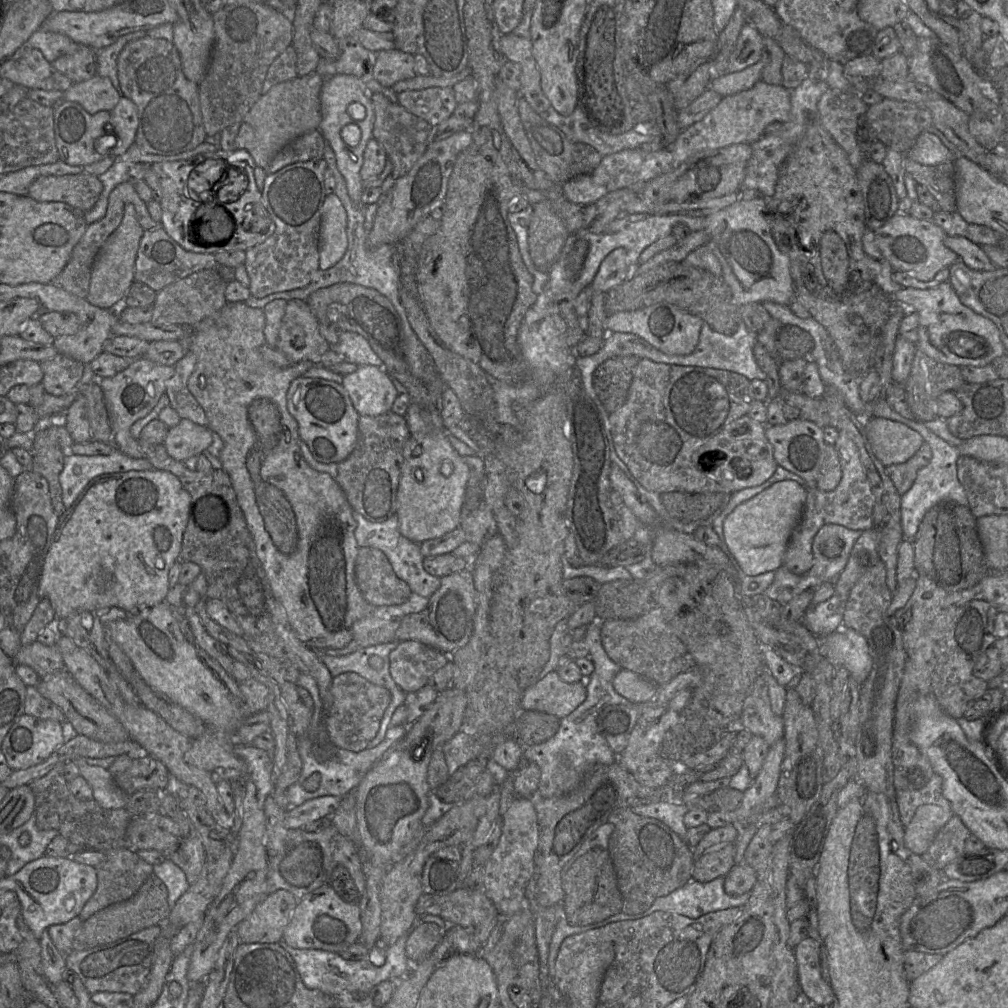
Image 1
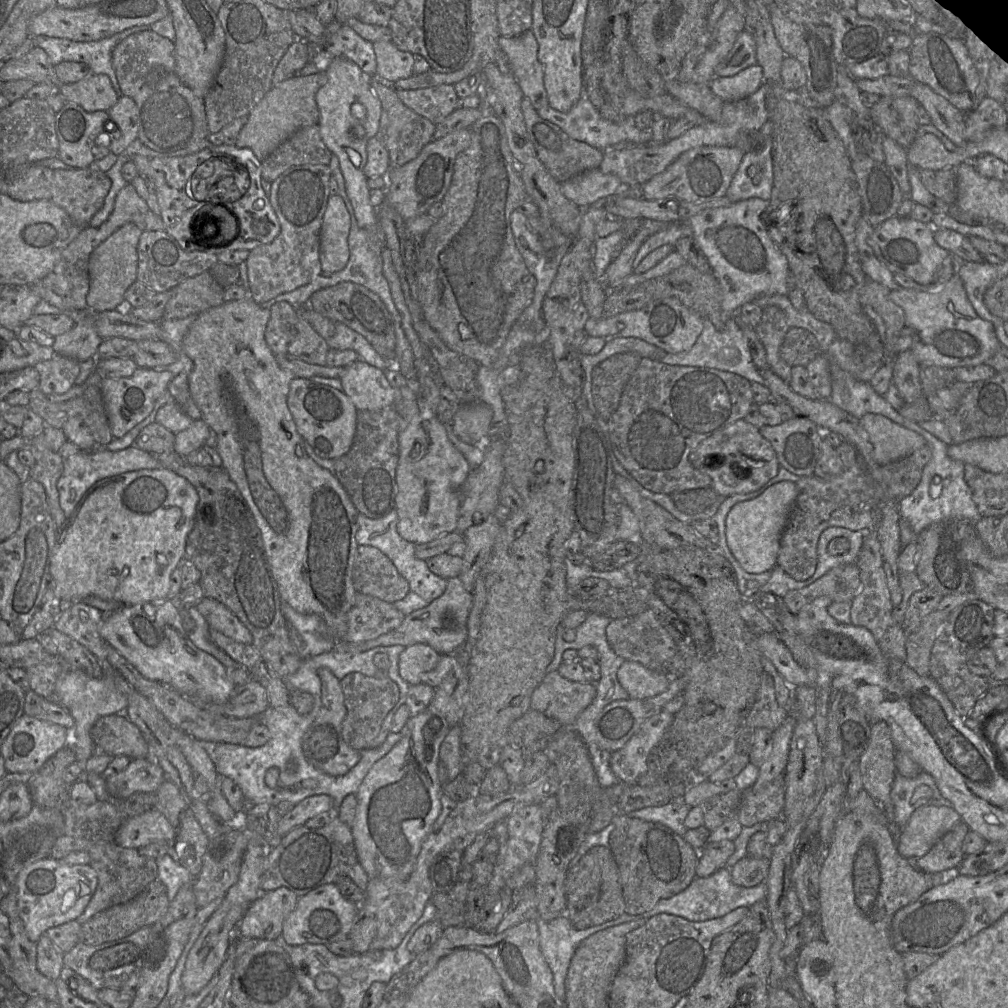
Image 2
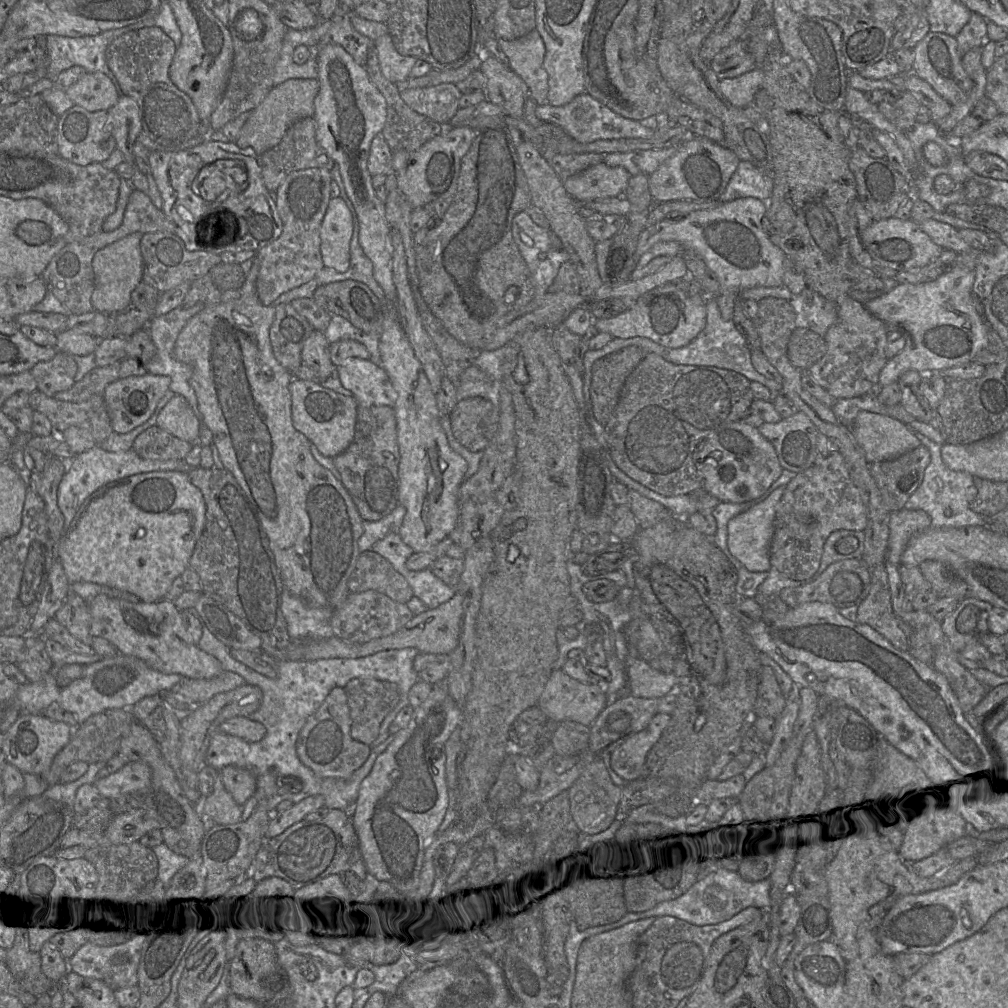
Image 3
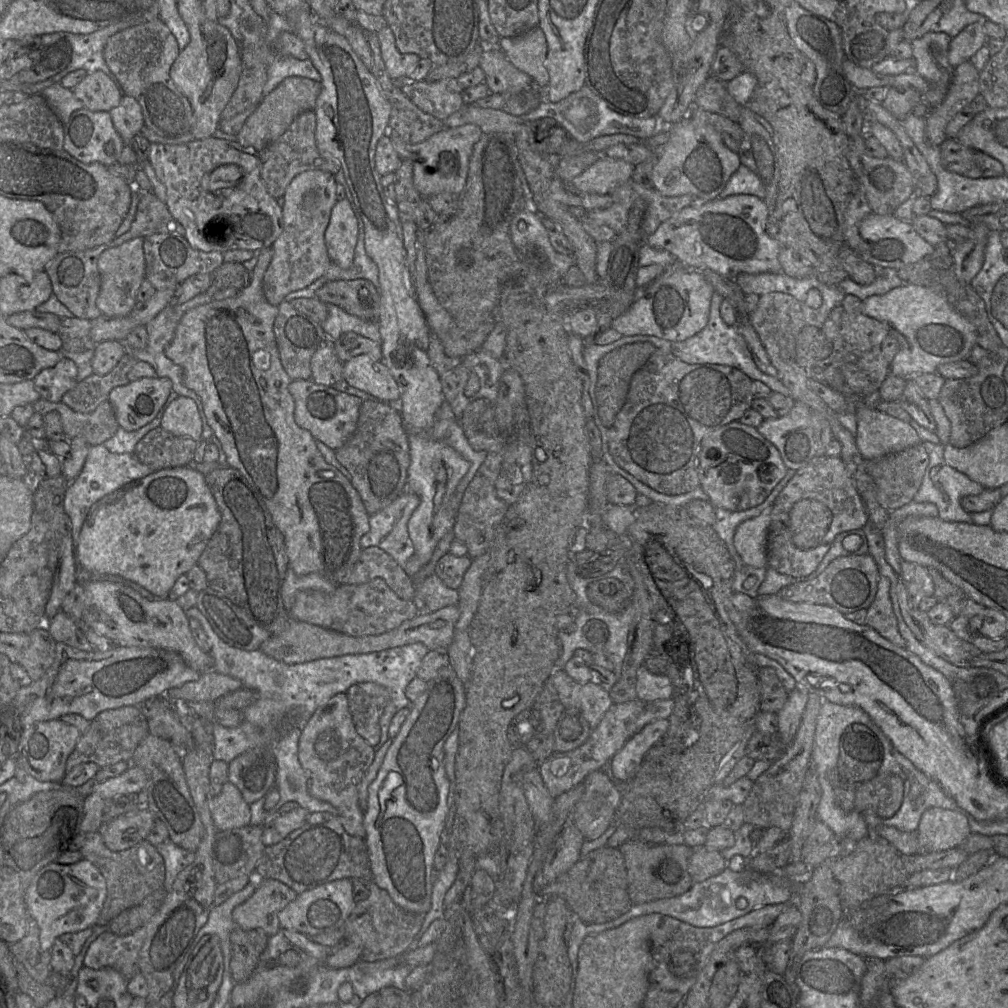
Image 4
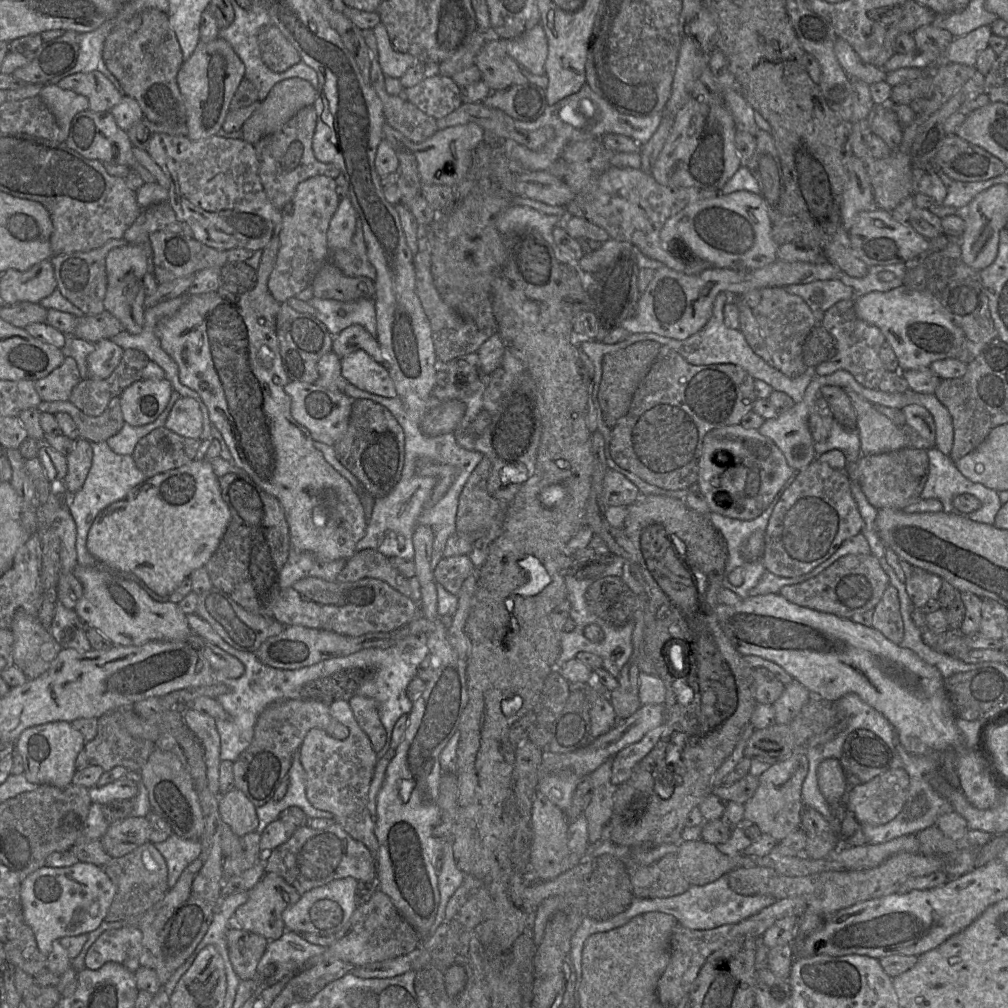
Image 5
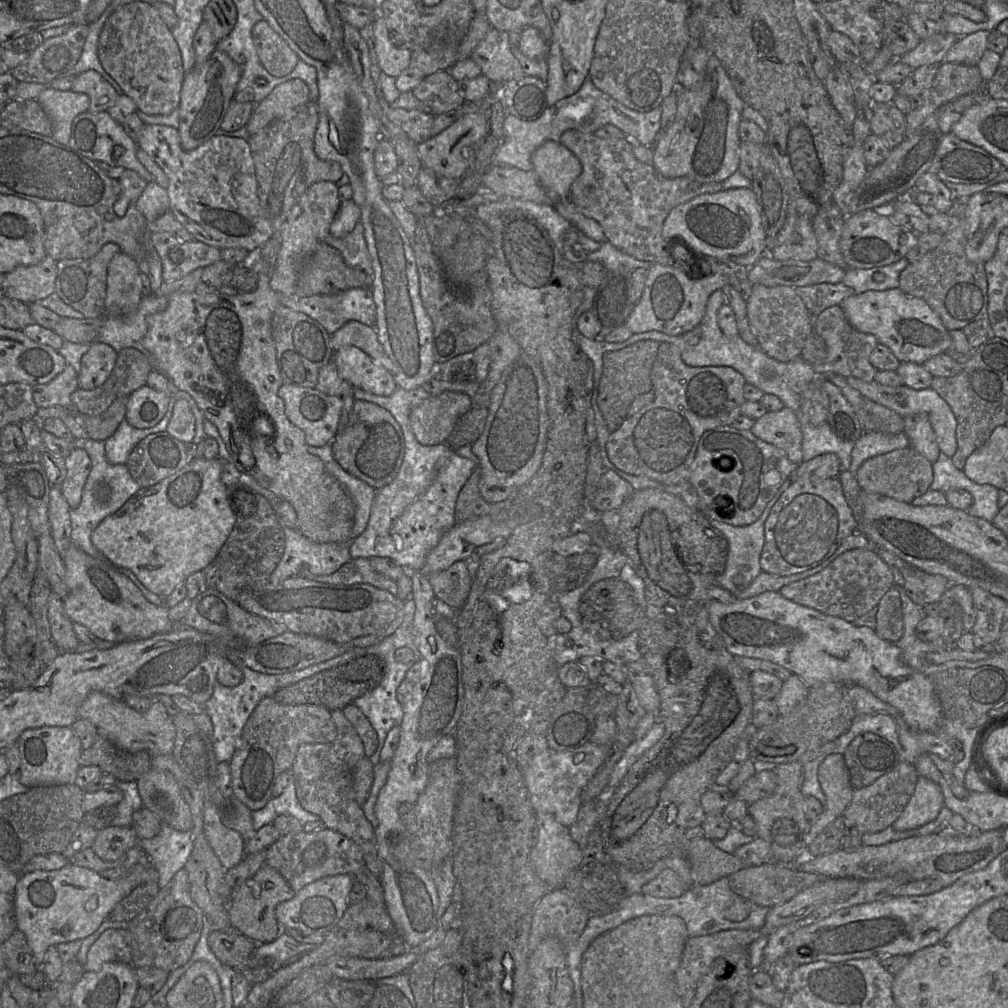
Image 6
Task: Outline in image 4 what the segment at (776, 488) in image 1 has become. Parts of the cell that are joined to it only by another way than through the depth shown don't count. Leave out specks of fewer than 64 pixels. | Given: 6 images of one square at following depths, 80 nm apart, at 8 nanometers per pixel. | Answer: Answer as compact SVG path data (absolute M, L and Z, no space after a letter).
M771 507L760 515L745 520L735 530L733 545L744 565L766 568L765 546L770 523Z

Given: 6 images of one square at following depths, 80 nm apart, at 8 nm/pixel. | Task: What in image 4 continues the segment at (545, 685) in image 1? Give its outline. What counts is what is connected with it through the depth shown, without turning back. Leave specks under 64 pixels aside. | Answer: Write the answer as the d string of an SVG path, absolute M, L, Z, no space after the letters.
M555 669L547 681L552 684L564 709L578 709L591 730L613 704L607 689L593 682L579 683L563 669Z

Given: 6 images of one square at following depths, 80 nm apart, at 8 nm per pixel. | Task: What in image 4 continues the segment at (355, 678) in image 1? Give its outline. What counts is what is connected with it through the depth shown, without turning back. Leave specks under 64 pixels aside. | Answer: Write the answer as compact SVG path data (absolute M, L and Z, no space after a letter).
M373 682L357 683L345 692L356 732L373 748L381 737L379 720L390 701L389 691Z

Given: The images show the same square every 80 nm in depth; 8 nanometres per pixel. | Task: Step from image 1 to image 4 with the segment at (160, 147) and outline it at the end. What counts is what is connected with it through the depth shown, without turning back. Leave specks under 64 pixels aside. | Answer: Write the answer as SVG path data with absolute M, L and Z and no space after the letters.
M160 18L114 34L104 48L105 62L119 81L122 95L137 100L145 127L160 137L178 138L187 132L192 133L193 129L192 106L170 77L171 67L179 53L175 36Z

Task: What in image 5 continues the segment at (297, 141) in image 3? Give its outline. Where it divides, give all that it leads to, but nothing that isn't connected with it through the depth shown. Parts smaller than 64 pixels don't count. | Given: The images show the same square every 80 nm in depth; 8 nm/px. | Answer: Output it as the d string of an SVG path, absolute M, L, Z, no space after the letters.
M305 106L280 130L263 137L254 144L262 186L270 202L280 211L288 202L291 202L297 186L304 180L320 175L335 179L340 175L339 169L333 164L320 162L314 156L312 139L316 122L314 106Z

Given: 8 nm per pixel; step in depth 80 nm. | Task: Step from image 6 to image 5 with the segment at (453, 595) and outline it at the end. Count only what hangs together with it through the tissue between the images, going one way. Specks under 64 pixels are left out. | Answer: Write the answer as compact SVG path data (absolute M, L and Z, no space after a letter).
M468 555L443 557L433 570L433 576L437 584L458 596L464 581L475 569Z

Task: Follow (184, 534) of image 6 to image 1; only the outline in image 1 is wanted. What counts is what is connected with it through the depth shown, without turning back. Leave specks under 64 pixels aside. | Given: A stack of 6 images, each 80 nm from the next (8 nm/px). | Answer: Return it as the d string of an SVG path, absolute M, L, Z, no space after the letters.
M164 470L128 471L95 477L58 517L40 578L40 599L49 599L56 618L66 618L80 610L105 611L111 607L135 615L165 601L169 591L169 570L180 560L190 500L190 494L180 480Z

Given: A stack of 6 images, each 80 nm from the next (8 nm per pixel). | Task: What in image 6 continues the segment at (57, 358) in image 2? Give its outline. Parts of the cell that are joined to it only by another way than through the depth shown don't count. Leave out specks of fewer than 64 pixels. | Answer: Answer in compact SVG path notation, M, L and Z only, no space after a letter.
M67 364L53 380L45 384L35 384L31 389L35 405L38 408L46 408L72 407L71 395L78 388L78 374L72 366Z

